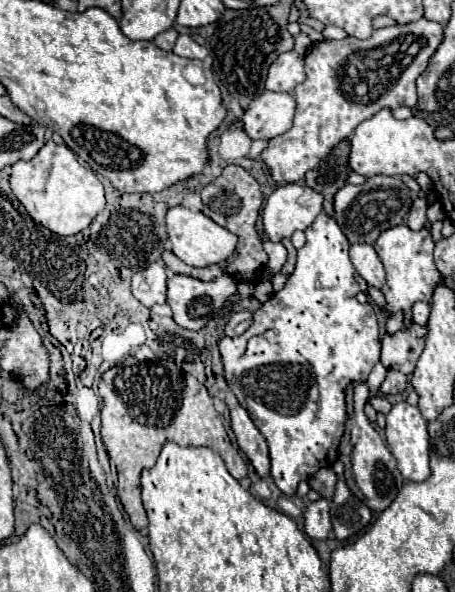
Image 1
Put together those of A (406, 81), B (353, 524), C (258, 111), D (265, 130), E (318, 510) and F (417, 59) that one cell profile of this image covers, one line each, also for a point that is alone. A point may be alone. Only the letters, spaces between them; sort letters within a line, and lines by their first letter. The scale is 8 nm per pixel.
A F
B
C D
E

